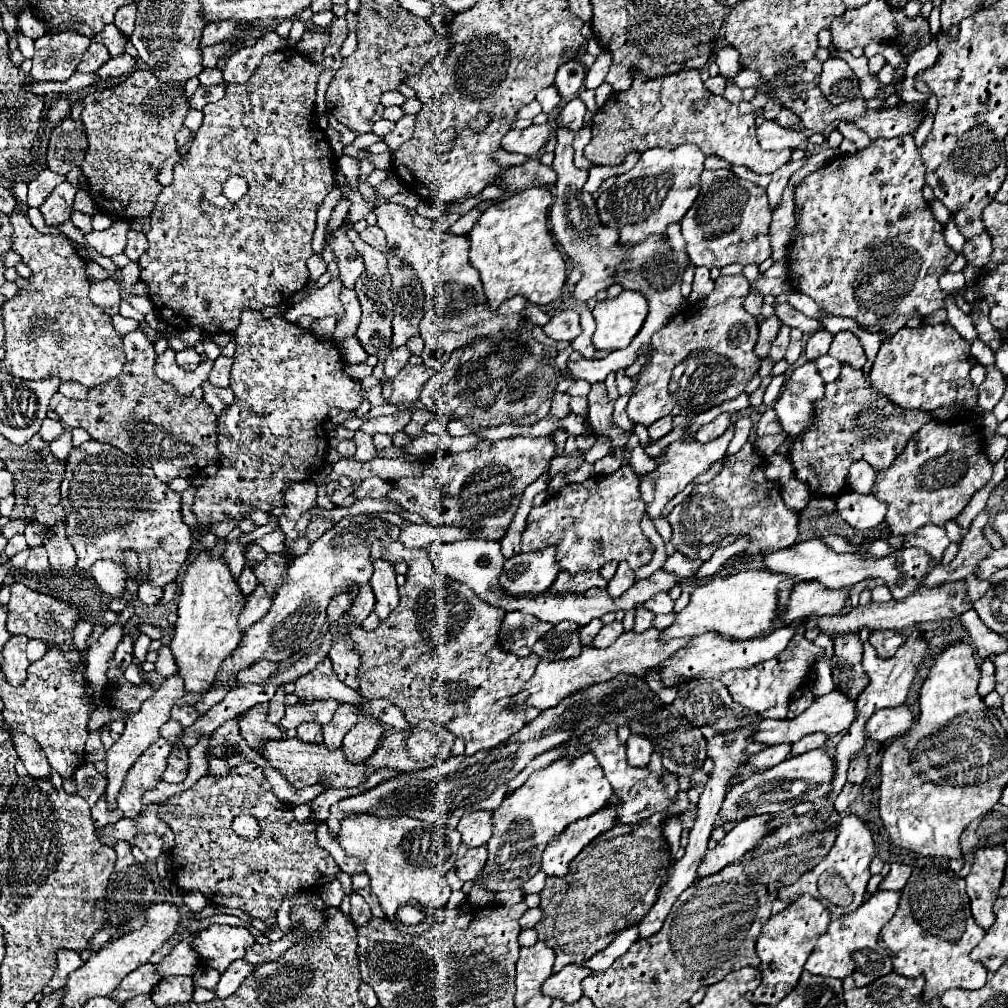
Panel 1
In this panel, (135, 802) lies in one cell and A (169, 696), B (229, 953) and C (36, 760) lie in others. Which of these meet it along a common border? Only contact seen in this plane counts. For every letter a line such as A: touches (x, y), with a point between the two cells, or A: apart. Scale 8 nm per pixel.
A: touches (131, 767)
B: apart
C: apart

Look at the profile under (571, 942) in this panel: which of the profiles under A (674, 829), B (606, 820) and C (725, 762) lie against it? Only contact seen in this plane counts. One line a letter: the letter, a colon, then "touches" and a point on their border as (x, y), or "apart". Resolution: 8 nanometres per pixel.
A: touches (664, 837)
B: touches (579, 853)
C: touches (653, 903)

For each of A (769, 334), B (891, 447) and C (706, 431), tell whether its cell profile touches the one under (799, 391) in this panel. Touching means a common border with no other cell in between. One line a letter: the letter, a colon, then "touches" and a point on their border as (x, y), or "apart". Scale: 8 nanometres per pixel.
A: apart
B: touches (815, 413)
C: apart

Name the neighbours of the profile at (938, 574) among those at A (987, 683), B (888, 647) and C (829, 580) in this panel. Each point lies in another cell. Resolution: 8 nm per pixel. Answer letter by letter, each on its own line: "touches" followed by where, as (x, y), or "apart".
A: apart
B: apart
C: touches (926, 576)

